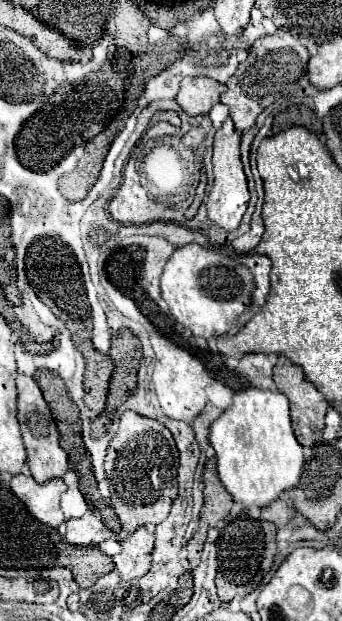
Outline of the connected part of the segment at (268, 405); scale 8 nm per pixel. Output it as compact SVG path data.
M248 386L234 392L232 406L210 424L208 440L216 450L218 476L224 488L246 508L270 504L300 480L304 452L290 424L288 396L280 390Z

